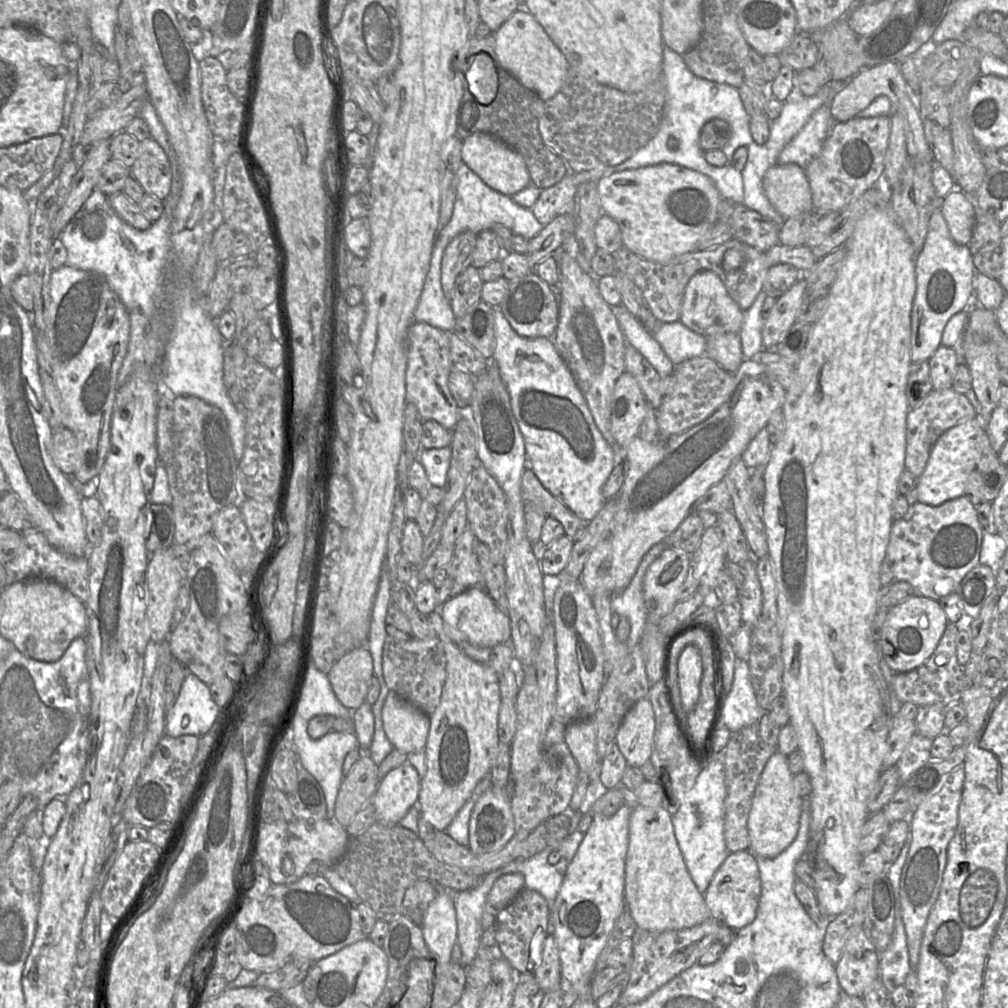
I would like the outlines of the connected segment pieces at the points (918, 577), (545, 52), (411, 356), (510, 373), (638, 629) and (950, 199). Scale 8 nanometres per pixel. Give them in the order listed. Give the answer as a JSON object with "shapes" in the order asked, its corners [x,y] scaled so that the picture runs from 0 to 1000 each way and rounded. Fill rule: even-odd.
{"shapes":[[[[956,491],[932,502],[902,500],[899,510],[886,518],[879,558],[888,575],[903,578],[908,590],[932,596],[948,587],[956,571],[971,560],[976,527],[967,502]]],[[[515,8],[489,35],[491,54],[496,64],[540,101],[550,96],[559,84],[564,64],[559,53],[529,15],[521,8]]],[[[410,319],[405,326],[404,340],[403,399],[413,403],[420,418],[432,417],[448,428],[458,409],[444,383],[450,362],[446,352],[446,331],[421,319]]],[[[495,305],[490,307],[490,331],[491,331],[491,347],[487,356],[487,360],[493,366],[505,390],[509,412],[513,418],[513,421],[520,436],[524,463],[536,477],[538,482],[546,490],[548,490],[551,494],[556,496],[563,505],[565,505],[573,513],[580,515],[583,518],[587,517],[587,515],[589,515],[592,512],[592,510],[596,507],[596,505],[602,498],[602,496],[598,492],[597,485],[603,473],[605,472],[608,464],[613,459],[613,452],[611,452],[609,445],[600,437],[596,429],[593,427],[577,389],[572,383],[572,380],[567,370],[565,369],[561,359],[557,355],[554,347],[551,344],[550,339],[546,335],[540,335],[540,334],[521,335],[515,333],[508,326],[507,322],[502,317],[501,313],[499,313]]],[[[655,538],[650,540],[637,554],[634,563],[624,578],[624,580],[614,587],[607,588],[606,601],[609,608],[613,609],[613,613],[622,613],[625,617],[625,629],[621,636],[624,643],[634,639],[636,631],[643,617],[643,603],[638,591],[638,574],[645,560],[661,545],[661,539]]],[[[952,185],[945,186],[936,197],[934,209],[944,236],[950,242],[961,242],[968,221],[968,211]]]]}

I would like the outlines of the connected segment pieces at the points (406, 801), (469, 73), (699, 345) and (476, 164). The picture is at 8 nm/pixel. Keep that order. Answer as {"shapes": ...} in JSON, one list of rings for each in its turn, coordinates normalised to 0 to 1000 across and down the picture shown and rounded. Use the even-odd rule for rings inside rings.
{"shapes":[[[[405,755],[388,763],[377,774],[368,792],[373,814],[395,817],[405,804],[414,799],[417,775],[413,763]]],[[[476,53],[462,65],[458,56],[458,71],[466,91],[476,103],[486,103],[494,89],[494,72],[489,62],[482,54]]],[[[674,317],[654,320],[647,331],[669,362],[699,352],[700,334],[685,327]]],[[[471,131],[458,140],[458,160],[487,188],[508,194],[527,183],[522,162],[509,147],[480,131]]]]}

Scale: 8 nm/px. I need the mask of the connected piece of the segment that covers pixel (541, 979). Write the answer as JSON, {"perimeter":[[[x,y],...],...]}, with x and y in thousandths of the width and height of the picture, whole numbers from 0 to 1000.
{"perimeter":[[[548,926],[541,930],[536,953],[529,966],[539,984],[558,982],[555,945]]]}

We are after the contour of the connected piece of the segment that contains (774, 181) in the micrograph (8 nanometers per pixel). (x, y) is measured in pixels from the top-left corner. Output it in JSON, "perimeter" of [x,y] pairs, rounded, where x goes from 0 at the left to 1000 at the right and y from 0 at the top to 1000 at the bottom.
{"perimeter":[[[771,162],[765,165],[756,183],[759,194],[778,217],[808,209],[802,178],[793,164]]]}

